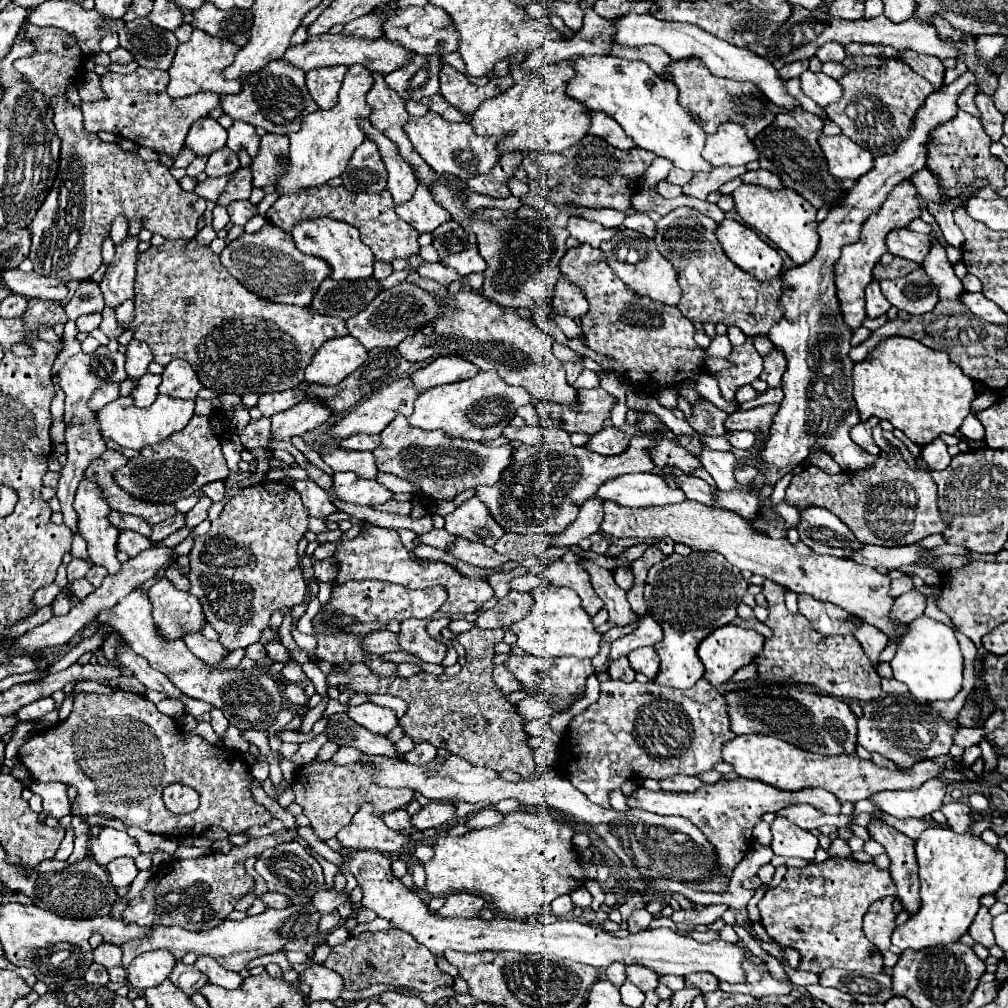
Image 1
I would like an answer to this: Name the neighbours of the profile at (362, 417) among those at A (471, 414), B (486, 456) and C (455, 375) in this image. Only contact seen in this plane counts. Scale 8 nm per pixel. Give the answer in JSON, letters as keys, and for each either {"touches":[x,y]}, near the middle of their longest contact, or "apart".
{"A":{"touches":[413,405]},"B":{"touches":[391,421]},"C":{"touches":[414,384]}}

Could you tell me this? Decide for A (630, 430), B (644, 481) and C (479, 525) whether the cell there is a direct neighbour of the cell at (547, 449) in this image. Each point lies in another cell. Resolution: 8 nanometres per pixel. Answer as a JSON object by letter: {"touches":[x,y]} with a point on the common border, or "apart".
{"A":{"touches":[619,453]},"B":{"touches":[622,475]},"C":{"touches":[490,513]}}

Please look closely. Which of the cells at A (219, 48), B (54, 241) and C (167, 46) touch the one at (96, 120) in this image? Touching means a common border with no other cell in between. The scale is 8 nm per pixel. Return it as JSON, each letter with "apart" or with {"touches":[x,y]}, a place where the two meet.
{"A":{"touches":[186,95]},"B":{"touches":[82,122]},"C":{"touches":[153,68]}}

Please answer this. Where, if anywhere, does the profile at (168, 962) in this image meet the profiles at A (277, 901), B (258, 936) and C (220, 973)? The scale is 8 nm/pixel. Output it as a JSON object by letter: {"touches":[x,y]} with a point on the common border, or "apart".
{"A":"apart","B":{"touches":[152,950]},"C":"apart"}

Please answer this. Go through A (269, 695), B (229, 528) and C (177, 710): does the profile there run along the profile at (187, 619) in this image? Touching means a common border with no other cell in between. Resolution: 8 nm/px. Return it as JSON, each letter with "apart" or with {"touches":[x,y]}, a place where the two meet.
{"A":{"touches":[156,625]},"B":{"touches":[200,604]},"C":"apart"}

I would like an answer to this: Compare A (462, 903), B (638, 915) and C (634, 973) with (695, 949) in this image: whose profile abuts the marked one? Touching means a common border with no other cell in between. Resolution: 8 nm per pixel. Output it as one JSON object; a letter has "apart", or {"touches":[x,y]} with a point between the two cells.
{"A":{"touches":[456,916]},"B":{"touches":[638,932]},"C":{"touches":[645,966]}}

